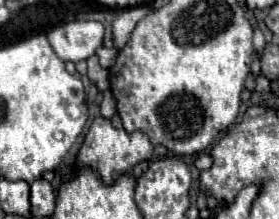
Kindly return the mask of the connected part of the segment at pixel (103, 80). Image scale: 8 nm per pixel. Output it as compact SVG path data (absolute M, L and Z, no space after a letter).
M91 56L91 58L87 60L87 64L89 64L89 72L87 72L89 80L97 84L97 90L99 90L99 92L105 92L105 90L109 88L109 72L99 66L97 56Z

